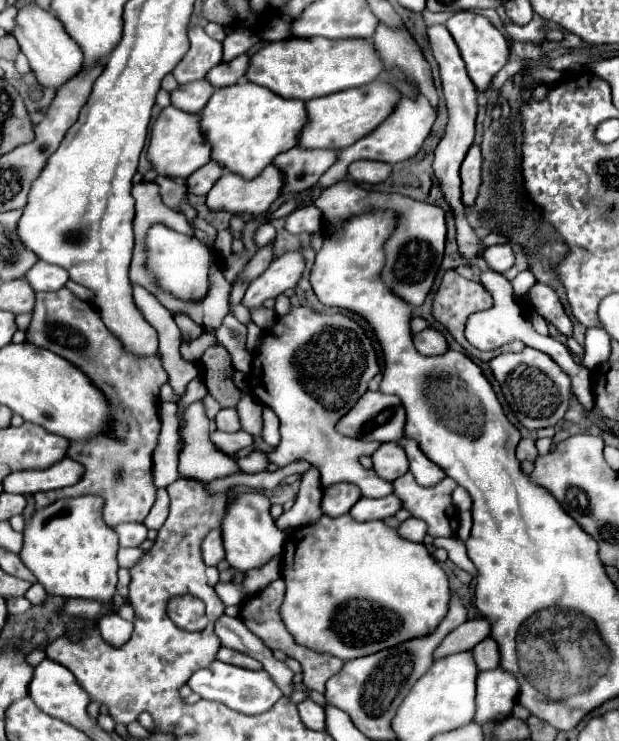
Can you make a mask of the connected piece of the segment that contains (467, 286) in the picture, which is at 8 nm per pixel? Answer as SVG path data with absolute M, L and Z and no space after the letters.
M446 270L444 276L442 276L442 280L440 280L440 286L438 286L438 290L434 292L434 298L432 298L432 318L434 318L436 322L440 322L440 324L452 334L452 338L454 338L466 352L470 352L474 358L478 358L478 360L482 360L482 362L492 360L492 358L498 356L500 352L520 352L520 350L524 350L526 344L520 342L520 340L510 342L510 344L506 344L506 346L502 346L502 348L498 348L498 350L492 350L492 352L482 352L482 350L476 350L476 348L472 348L472 346L468 344L468 340L464 338L466 318L468 318L470 314L474 314L476 310L484 310L484 308L490 308L490 306L492 306L492 297L480 283L466 280L466 278L460 278L460 274L458 274L456 270Z

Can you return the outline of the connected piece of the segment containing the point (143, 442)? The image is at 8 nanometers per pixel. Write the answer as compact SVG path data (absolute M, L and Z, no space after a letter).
M68 288L56 292L36 292L36 304L30 328L26 332L26 342L32 342L38 348L48 348L50 352L66 358L68 362L84 370L84 374L122 408L122 416L128 424L124 442L104 436L92 442L70 442L68 456L80 462L86 472L74 486L34 494L36 510L42 510L56 500L92 494L104 500L102 514L104 522L110 528L122 522L142 522L156 500L156 488L152 484L150 468L152 450L160 434L158 390L168 380L168 374L164 372L158 356L132 358L130 354L124 354L120 342L108 332L94 306L78 300Z

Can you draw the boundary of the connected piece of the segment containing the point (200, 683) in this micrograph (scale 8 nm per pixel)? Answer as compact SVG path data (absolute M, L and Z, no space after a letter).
M214 660L208 668L196 670L190 680L188 686L192 688L192 692L200 694L204 700L216 700L226 704L228 708L242 712L242 714L262 714L266 710L270 710L274 706L274 702L282 696L280 688L270 680L266 670L260 672L252 672L252 670L244 670L244 668L236 668L232 664L224 664Z

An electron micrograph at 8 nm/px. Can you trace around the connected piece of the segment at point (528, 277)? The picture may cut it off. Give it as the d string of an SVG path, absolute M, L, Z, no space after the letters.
M524 270L524 272L520 272L520 274L511 281L511 284L516 294L526 294L526 292L536 284L536 280L534 280L534 274L532 274L530 270Z

